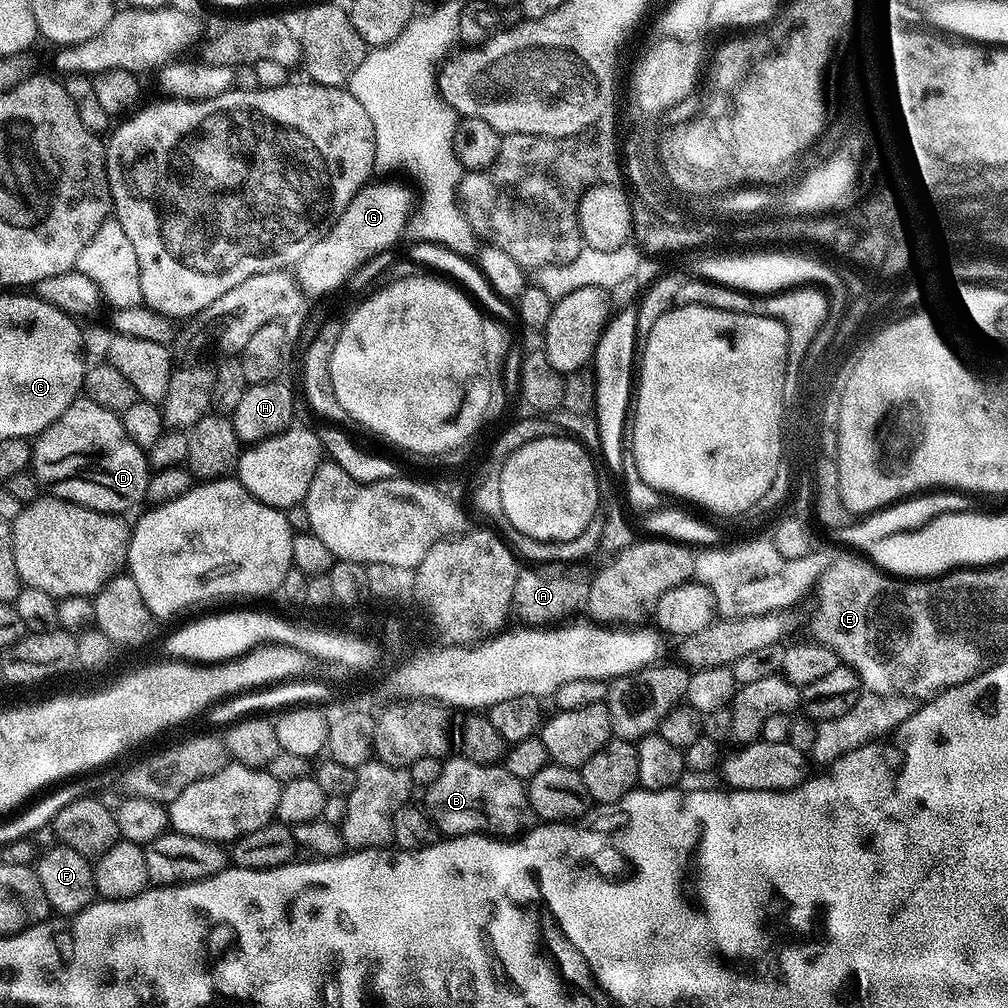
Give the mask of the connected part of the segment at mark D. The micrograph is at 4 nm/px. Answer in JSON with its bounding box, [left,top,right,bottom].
[30,398,150,514]

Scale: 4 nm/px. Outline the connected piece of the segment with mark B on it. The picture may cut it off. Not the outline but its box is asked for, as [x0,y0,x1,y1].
[423,754,534,838]

